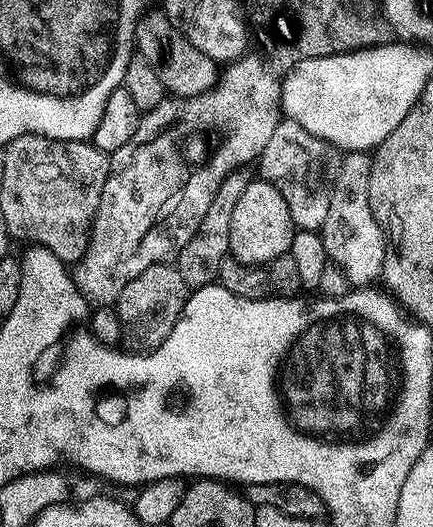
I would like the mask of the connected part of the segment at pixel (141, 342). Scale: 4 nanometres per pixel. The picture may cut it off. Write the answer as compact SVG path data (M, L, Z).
M174 263L154 264L149 270L141 270L133 282L129 282L122 290L113 307L119 313L119 321L123 326L123 340L132 352L149 352L173 330L183 314L183 302L189 295L178 267Z

